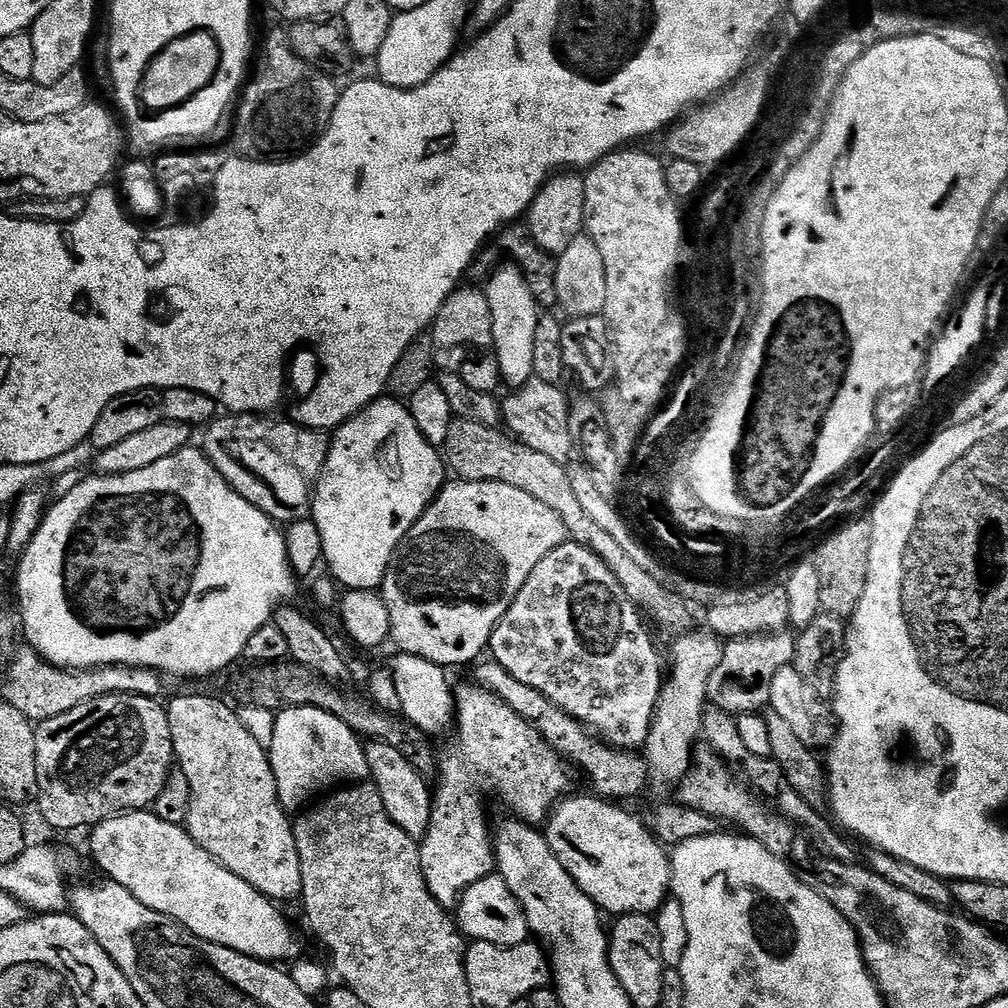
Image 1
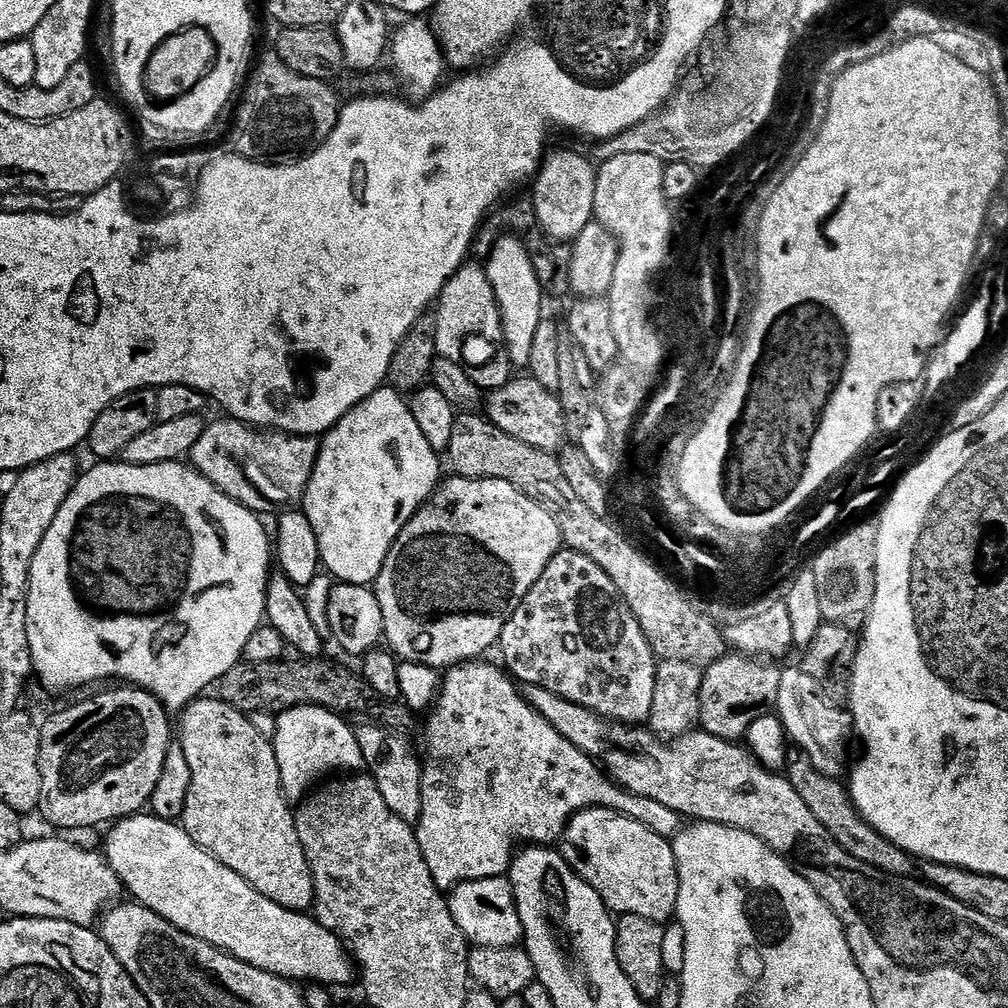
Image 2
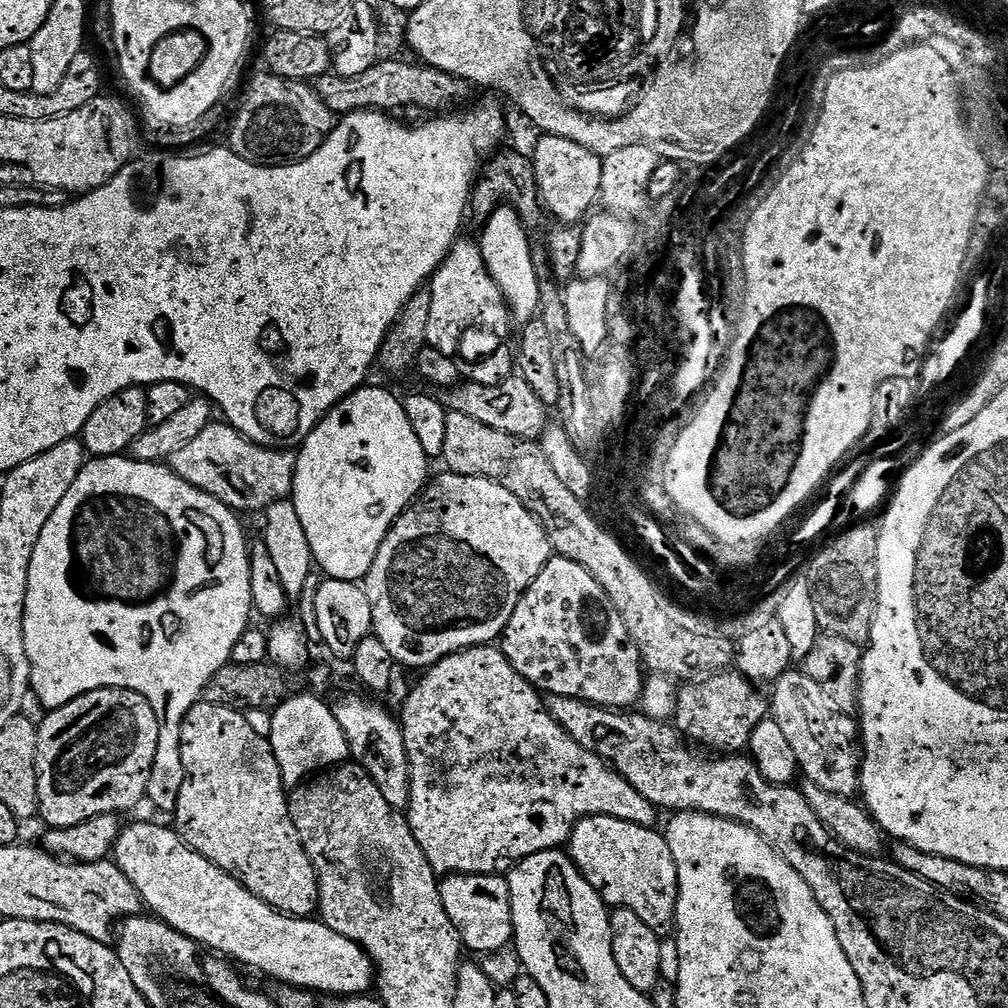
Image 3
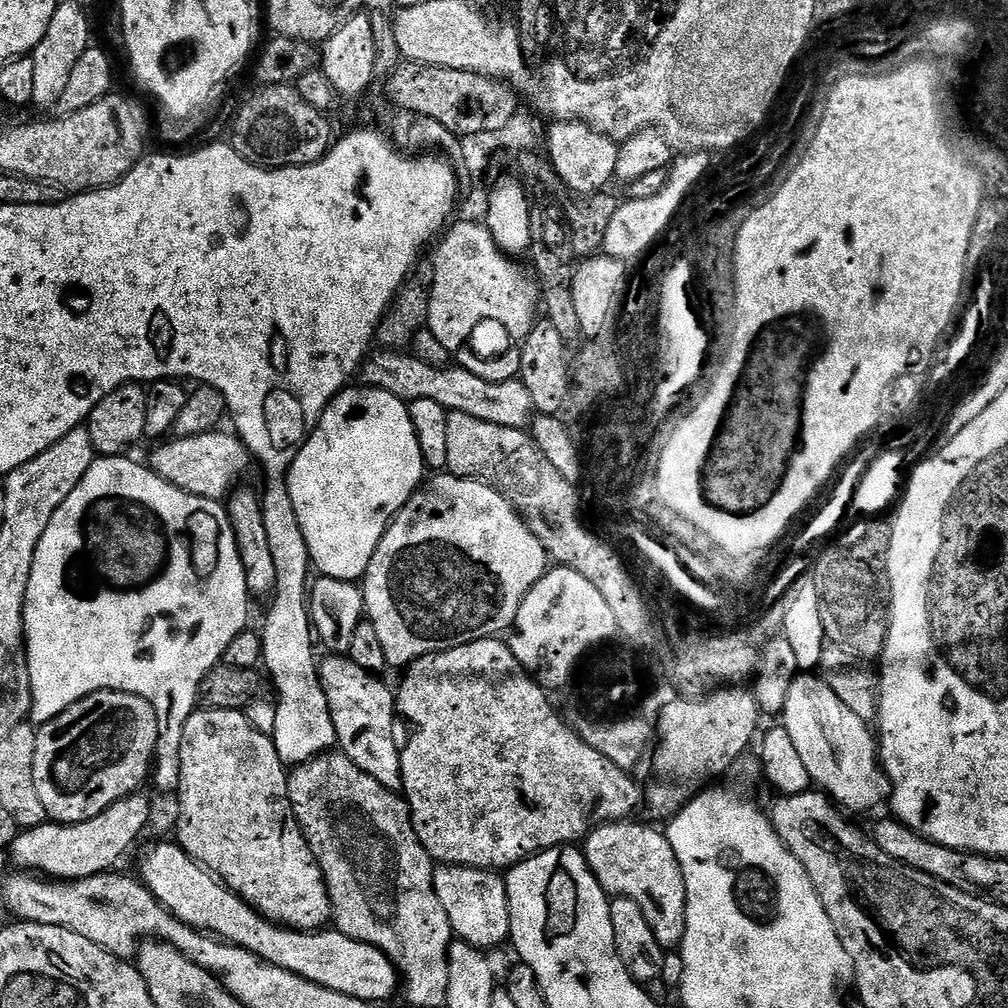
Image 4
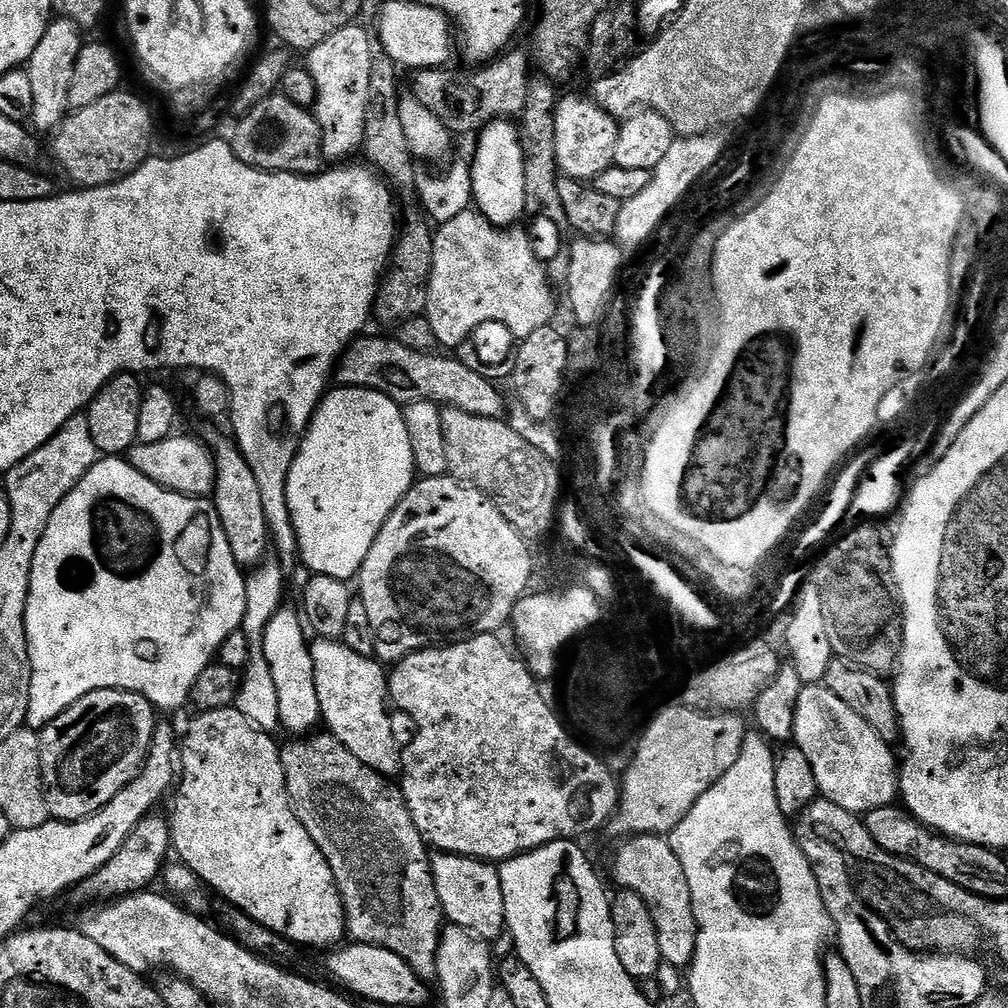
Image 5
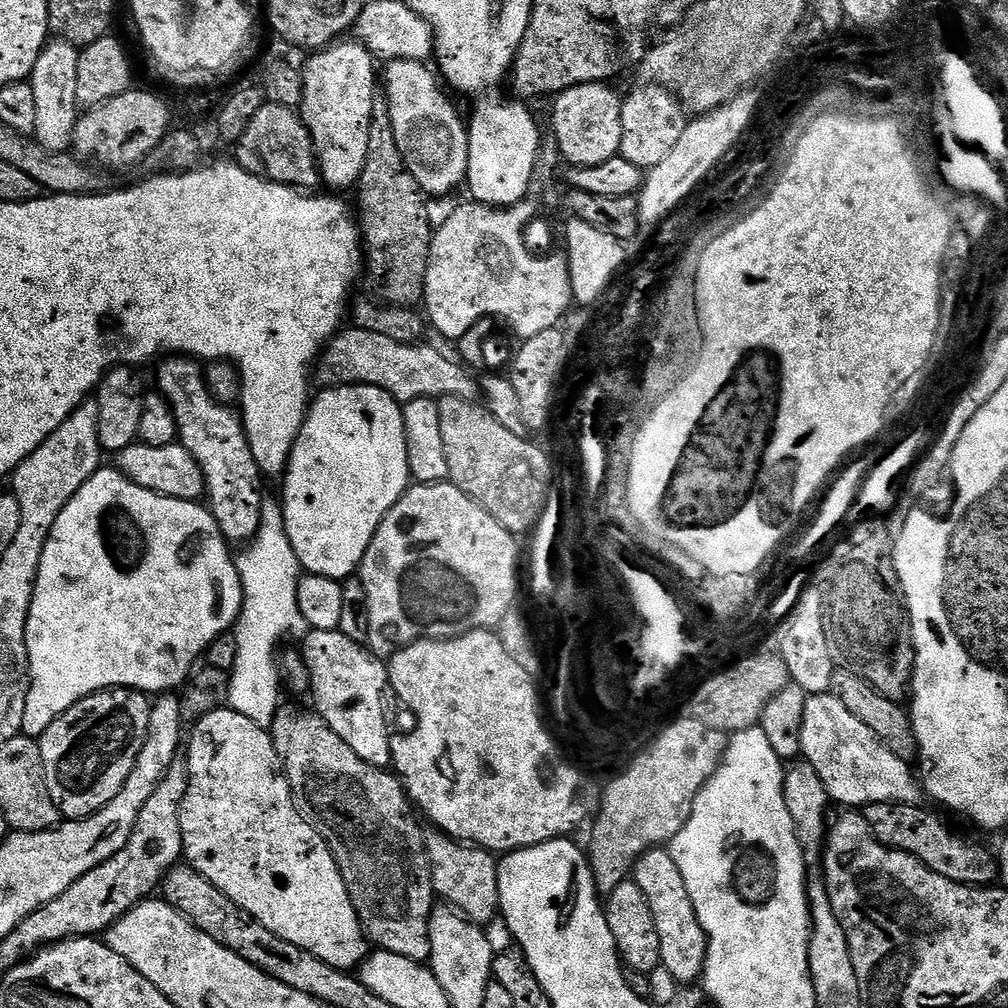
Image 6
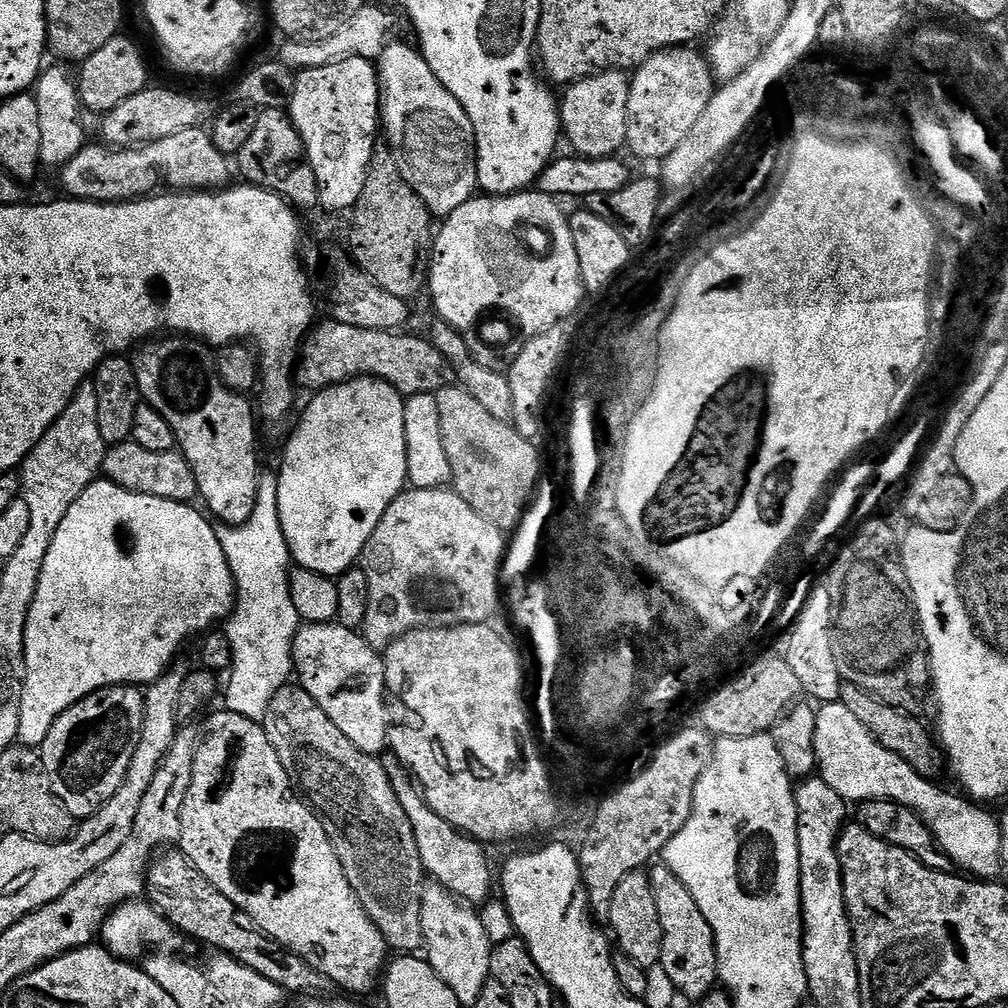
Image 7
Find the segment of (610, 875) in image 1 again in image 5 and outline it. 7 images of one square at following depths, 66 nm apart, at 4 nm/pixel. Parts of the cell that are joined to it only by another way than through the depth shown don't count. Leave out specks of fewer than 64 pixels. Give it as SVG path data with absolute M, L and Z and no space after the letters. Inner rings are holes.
M634 836L623 841L612 860L612 876L621 889L638 894L654 918L658 930L658 946L665 964L684 970L689 967L696 953L698 922L694 918L694 906L690 898L690 882L686 882L686 870L678 862L678 854L663 836Z

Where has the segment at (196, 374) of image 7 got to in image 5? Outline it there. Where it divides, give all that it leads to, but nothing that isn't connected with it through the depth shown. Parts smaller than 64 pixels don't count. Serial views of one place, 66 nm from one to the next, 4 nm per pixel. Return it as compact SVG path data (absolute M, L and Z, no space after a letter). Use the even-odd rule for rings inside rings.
M212 432L206 436L206 443L211 448L212 457L216 463L214 493L216 513L222 522L222 530L226 530L226 542L230 542L234 562L238 562L242 570L253 570L265 562L270 552L266 510L262 510L262 494L258 491L254 470L250 470L246 458L236 447L235 439L225 436L220 432Z

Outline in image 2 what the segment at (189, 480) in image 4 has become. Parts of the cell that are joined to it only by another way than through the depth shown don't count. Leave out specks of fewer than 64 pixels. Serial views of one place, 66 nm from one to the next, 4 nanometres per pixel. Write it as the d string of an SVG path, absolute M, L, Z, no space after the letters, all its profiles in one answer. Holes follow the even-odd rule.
M223 418L209 423L190 453L190 463L222 494L234 498L242 506L257 514L281 511L280 504L288 500L290 495L299 497L308 485L312 467L316 464L318 444L307 436L289 436L282 432L257 430L240 420ZM248 460L256 468L264 468L264 472L252 473L248 469Z

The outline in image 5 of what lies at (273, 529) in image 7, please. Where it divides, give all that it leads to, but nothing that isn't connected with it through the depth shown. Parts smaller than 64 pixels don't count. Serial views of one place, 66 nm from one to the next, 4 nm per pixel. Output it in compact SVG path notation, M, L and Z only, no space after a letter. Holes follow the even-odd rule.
M268 560L253 569L245 579L246 610L241 631L244 631L251 642L251 660L241 675L240 690L236 696L235 707L257 728L272 734L279 729L280 711L278 710L278 692L275 689L274 678L270 673L270 666L264 654L264 632L269 620L283 605L285 571L277 561Z

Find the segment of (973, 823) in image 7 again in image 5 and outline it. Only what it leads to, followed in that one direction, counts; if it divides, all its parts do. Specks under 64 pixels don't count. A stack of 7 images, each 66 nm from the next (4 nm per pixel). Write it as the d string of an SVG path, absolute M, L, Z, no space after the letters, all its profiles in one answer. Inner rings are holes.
M823 683L809 684L798 694L798 706L794 710L794 734L792 735L795 747L806 754L810 767L814 770L814 778L820 787L820 796L834 802L834 806L842 806L842 810L850 810L863 814L870 810L878 810L887 804L896 804L900 790L898 775L898 756L891 752L889 741L883 740L878 733L866 723L838 694L834 694Z

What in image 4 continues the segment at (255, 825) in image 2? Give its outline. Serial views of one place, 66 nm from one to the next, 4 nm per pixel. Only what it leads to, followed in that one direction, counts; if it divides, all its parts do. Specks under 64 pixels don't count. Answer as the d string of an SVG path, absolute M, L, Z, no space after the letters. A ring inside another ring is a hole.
M205 707L193 712L182 730L178 799L180 813L176 816L175 843L191 860L208 869L234 895L246 901L256 913L273 924L294 928L298 932L314 932L331 921L332 903L324 875L296 821L288 797L286 765L271 735L260 733L243 711Z

